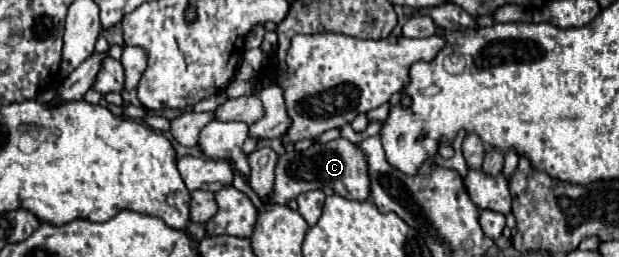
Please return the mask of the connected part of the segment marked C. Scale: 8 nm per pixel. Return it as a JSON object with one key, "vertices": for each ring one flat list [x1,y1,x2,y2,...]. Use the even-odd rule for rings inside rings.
{"vertices":[[337,138,325,144,315,144,305,152,287,150,283,156,279,156,277,168,275,168,273,192,267,198,267,202,287,204,299,194,317,190,317,188,331,188,335,194,341,194,343,198,349,198,349,200,369,198,369,176,367,176,365,158,361,158,361,152,349,140]]}

